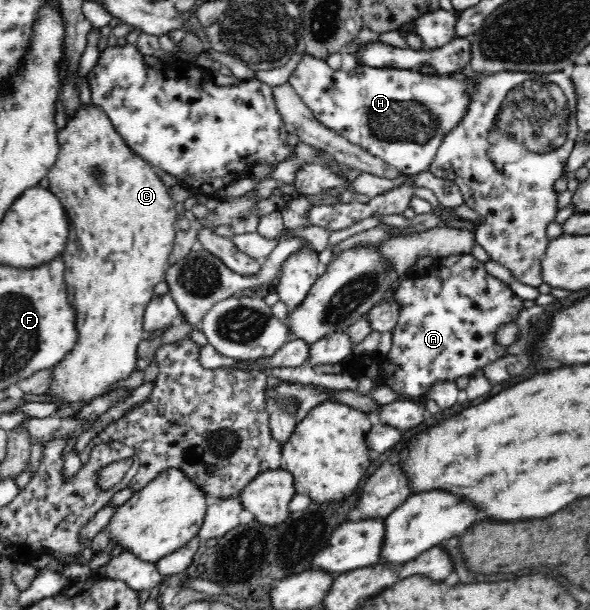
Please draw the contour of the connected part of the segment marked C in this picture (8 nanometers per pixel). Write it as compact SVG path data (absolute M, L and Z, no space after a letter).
M81 103L80 107L69 116L66 125L58 130L57 141L59 143L58 161L51 167L52 171L48 173L48 181L50 192L56 194L60 203L64 205L68 217L70 217L70 235L68 235L68 243L64 249L64 263L66 263L66 281L68 281L68 297L71 304L76 310L76 327L78 330L78 342L64 360L60 361L54 367L54 381L51 385L51 393L62 400L63 405L68 403L76 403L79 401L91 402L94 398L102 396L108 385L120 381L120 379L128 379L132 371L136 371L136 353L139 343L145 336L143 328L143 317L148 302L155 296L155 285L162 281L168 266L168 255L174 245L174 238L178 228L176 227L177 214L180 206L172 200L169 187L157 174L156 168L152 167L146 160L143 160L138 154L132 151L132 148L124 142L124 139L117 133L111 119L106 112L95 103Z

